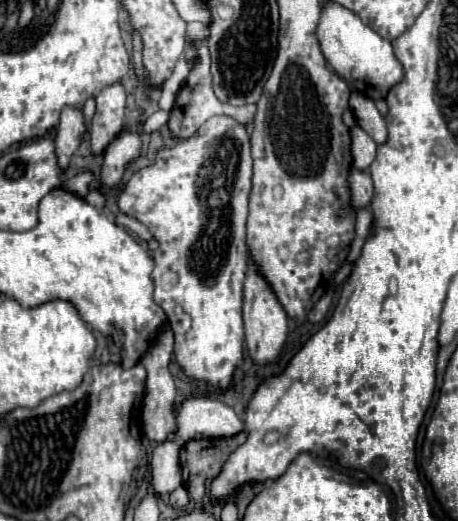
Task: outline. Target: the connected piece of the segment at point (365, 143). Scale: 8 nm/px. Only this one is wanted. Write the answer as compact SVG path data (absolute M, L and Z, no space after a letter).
M358 125L350 129L352 133L352 157L354 157L354 167L366 171L370 167L370 163L376 157L376 143L372 141L372 137L362 131Z

